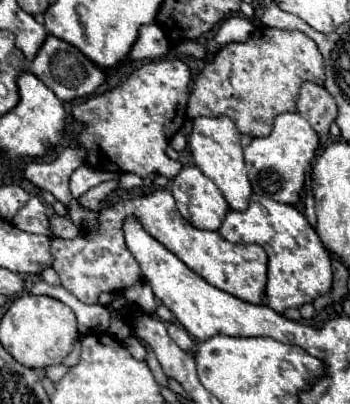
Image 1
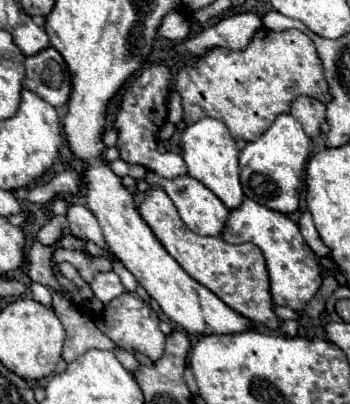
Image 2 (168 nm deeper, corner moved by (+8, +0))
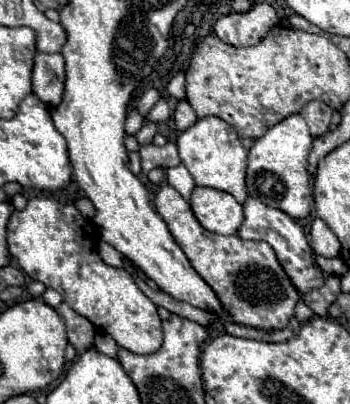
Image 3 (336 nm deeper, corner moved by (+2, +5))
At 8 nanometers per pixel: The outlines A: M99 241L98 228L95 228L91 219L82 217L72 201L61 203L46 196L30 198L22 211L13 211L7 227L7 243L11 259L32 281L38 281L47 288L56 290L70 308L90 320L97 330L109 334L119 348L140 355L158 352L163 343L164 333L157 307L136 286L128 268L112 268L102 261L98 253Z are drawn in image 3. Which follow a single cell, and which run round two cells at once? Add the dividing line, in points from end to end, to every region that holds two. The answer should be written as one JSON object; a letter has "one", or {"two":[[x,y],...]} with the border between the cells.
{"A":"one"}

